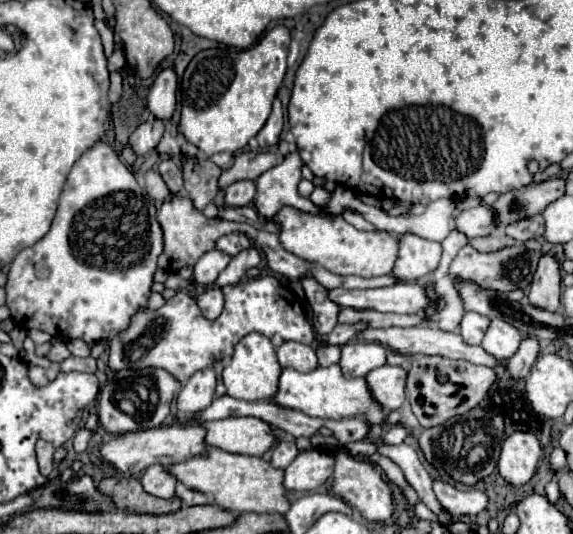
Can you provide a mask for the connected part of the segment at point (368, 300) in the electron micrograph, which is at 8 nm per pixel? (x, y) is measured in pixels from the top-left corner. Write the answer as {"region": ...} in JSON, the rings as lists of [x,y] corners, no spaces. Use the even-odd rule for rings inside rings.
{"region":[[[394,284],[388,288],[374,288],[374,290],[346,290],[334,288],[328,290],[328,298],[338,304],[340,308],[354,308],[354,310],[376,310],[376,312],[396,312],[396,314],[416,314],[424,310],[430,300],[426,298],[426,290],[418,284]]]}

